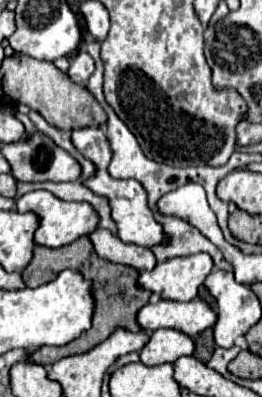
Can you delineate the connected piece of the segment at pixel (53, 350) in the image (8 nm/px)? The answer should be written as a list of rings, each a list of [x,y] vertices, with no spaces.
[[[79,237],[77,241],[73,241],[69,245],[63,245],[63,247],[57,247],[57,249],[49,249],[49,247],[37,245],[35,251],[33,251],[33,259],[23,269],[21,277],[23,277],[23,283],[27,287],[39,287],[43,283],[53,281],[63,269],[75,269],[85,279],[93,279],[93,285],[91,285],[91,293],[93,293],[93,301],[95,301],[95,311],[93,311],[93,319],[91,319],[93,327],[89,331],[81,333],[77,339],[73,339],[71,343],[67,343],[63,347],[39,347],[39,349],[35,349],[35,351],[31,351],[27,355],[29,361],[33,361],[37,365],[43,365],[43,367],[49,367],[55,361],[59,361],[63,357],[69,357],[69,355],[87,353],[95,345],[103,343],[117,327],[123,327],[127,331],[135,331],[137,333],[141,327],[135,321],[135,313],[149,301],[149,293],[137,287],[135,269],[131,269],[127,265],[115,265],[115,263],[109,263],[105,259],[99,259],[95,255],[95,251],[91,247],[91,241],[87,237]]]

